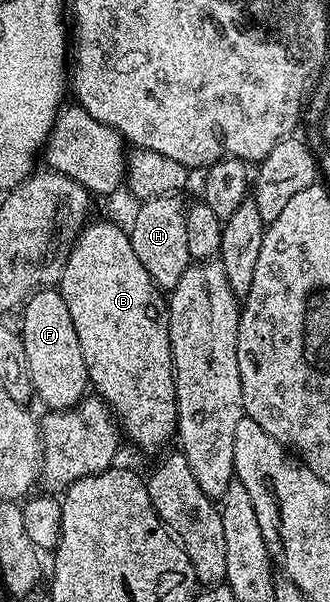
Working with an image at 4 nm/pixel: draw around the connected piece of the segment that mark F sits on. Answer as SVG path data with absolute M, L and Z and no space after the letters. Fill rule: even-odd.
M58 289L38 291L32 295L21 308L23 327L21 334L25 341L25 354L29 361L29 373L33 377L33 385L38 402L43 402L44 408L53 411L65 411L76 407L88 394L89 380L85 369L85 357L81 357L81 344L77 341L77 329L73 329L73 317L69 317L69 309Z

